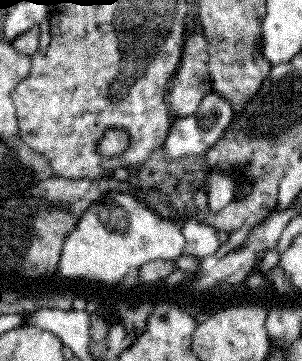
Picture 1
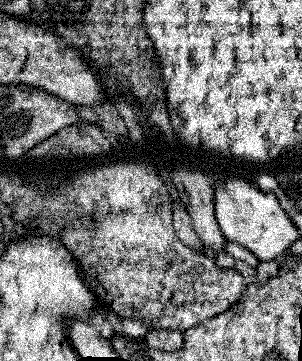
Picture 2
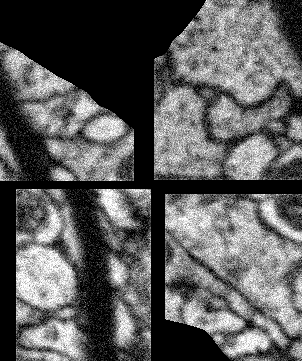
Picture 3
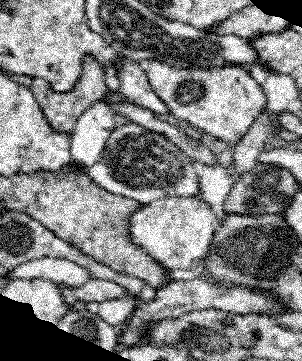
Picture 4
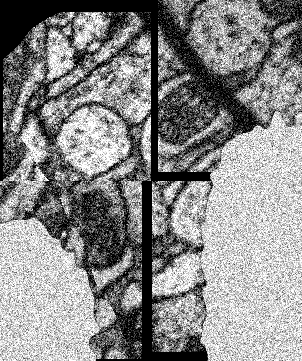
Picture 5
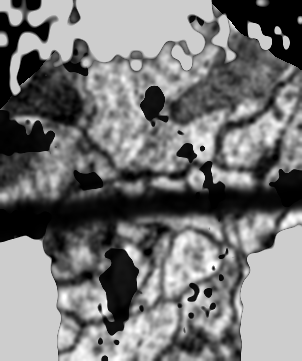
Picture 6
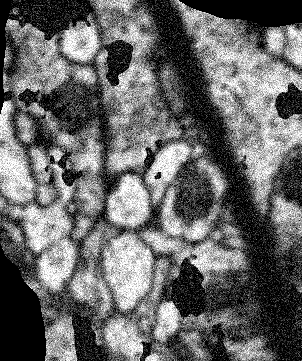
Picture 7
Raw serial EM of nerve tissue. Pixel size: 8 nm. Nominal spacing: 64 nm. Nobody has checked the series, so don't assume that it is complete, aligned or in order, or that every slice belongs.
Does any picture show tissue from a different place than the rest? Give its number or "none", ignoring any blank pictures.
2

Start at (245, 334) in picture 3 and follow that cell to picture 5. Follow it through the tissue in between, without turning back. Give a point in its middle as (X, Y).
(61, 56)

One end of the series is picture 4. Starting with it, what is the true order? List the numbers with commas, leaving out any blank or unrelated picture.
4, 3, 5, 7, 6, 1

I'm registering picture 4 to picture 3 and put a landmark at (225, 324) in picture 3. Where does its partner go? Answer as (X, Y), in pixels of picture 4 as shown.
(95, 292)

